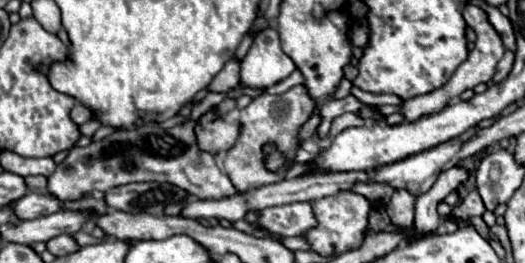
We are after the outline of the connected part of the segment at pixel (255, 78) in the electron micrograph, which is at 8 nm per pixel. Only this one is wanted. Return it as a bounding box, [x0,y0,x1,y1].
[241,27,295,89]

